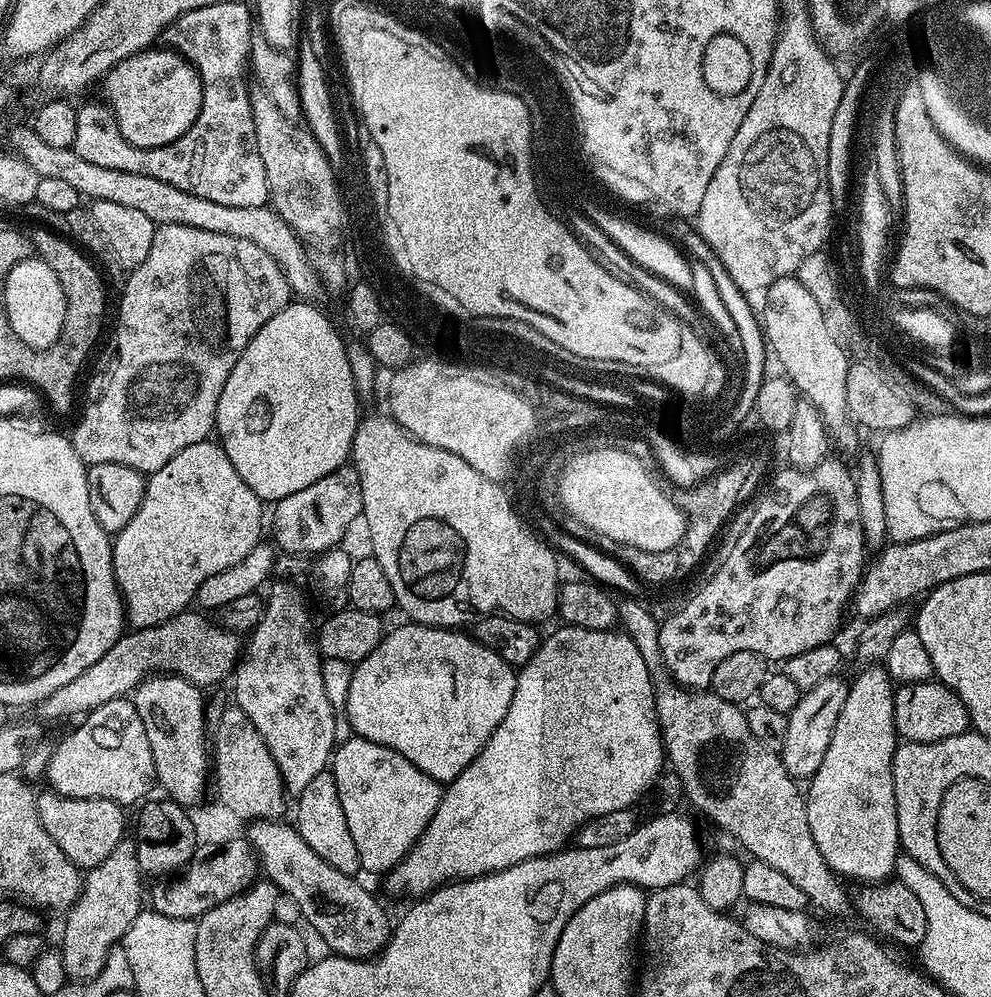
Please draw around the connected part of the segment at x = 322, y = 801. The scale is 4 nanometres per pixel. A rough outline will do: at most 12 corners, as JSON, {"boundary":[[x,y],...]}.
{"boundary":[[331,771],[295,801],[294,827],[334,870],[361,871]]}

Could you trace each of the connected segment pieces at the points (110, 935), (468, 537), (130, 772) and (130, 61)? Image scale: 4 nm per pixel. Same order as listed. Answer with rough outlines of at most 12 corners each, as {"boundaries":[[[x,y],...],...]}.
{"boundaries":[[[131,839],[87,869],[58,944],[93,980],[142,911]],[[365,415],[371,555],[409,621],[558,608],[503,483]],[[131,699],[55,745],[47,787],[139,805],[156,771]],[[153,46],[104,75],[122,138],[157,148],[194,126],[199,72]]]}

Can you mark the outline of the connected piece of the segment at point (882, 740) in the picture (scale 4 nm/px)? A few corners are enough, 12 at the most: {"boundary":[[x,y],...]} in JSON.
{"boundary":[[864,666],[806,788],[837,877],[901,855],[894,682]]}

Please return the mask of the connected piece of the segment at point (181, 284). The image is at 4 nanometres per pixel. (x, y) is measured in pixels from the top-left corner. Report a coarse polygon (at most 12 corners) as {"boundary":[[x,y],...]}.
{"boundary":[[161,224],[70,432],[151,474],[209,439],[293,299],[254,242]]}

